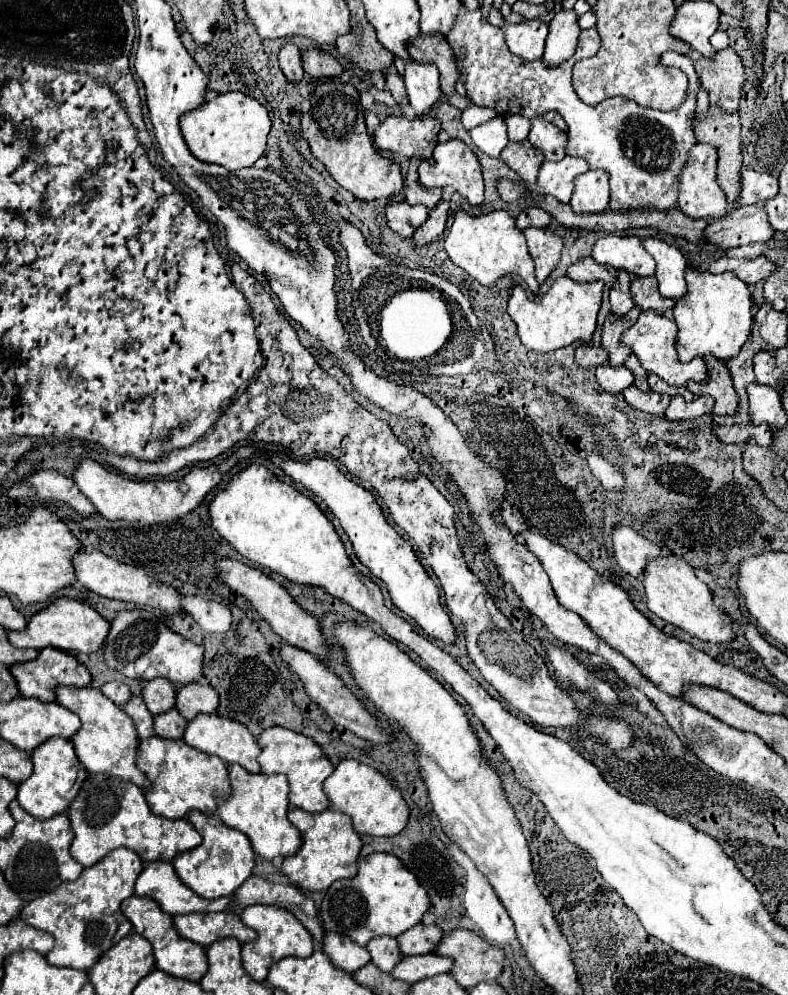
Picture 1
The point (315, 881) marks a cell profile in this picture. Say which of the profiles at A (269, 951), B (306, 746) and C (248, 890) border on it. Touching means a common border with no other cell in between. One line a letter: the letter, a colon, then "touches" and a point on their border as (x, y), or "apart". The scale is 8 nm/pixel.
A: apart
B: touches (308, 811)
C: touches (299, 889)

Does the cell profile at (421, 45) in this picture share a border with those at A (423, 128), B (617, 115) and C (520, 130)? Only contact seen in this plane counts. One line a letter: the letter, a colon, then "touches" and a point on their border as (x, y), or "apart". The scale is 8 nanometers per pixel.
A: apart
B: touches (450, 46)
C: apart

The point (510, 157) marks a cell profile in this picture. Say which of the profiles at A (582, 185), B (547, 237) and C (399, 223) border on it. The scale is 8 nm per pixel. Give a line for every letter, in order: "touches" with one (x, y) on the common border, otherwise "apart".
A: apart
B: apart
C: apart

